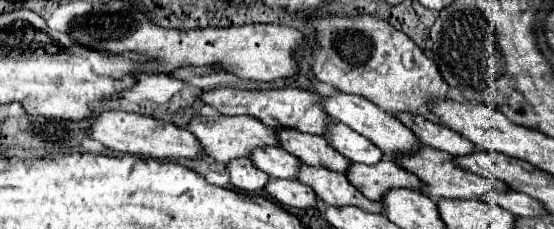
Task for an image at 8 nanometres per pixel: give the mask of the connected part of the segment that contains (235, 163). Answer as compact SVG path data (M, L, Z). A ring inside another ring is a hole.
M237 158L229 162L229 182L245 192L255 192L255 190L263 190L265 182L269 180L269 176L265 176L265 172L253 168L253 164L249 164L249 158Z

